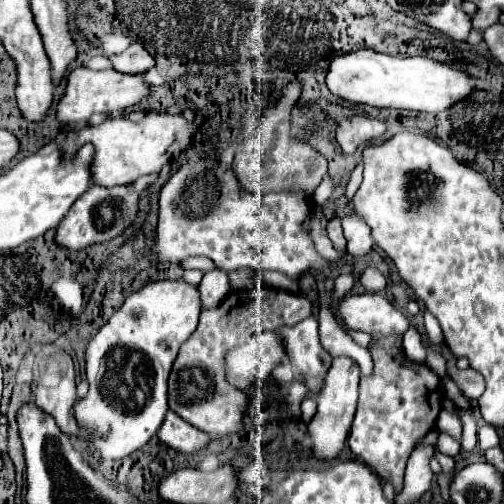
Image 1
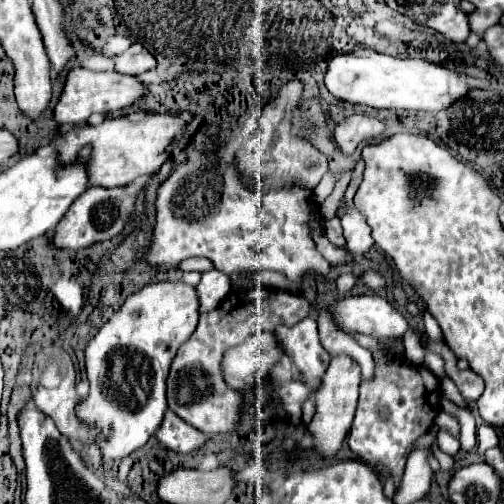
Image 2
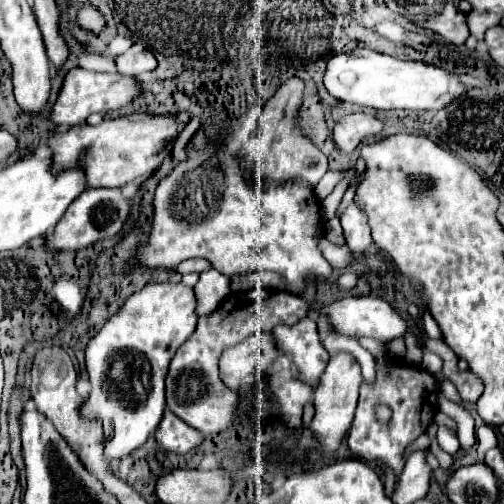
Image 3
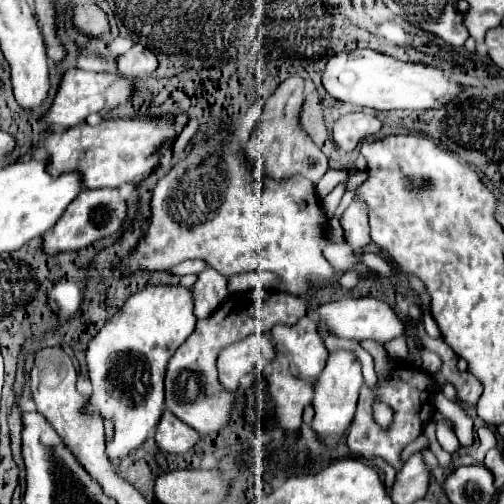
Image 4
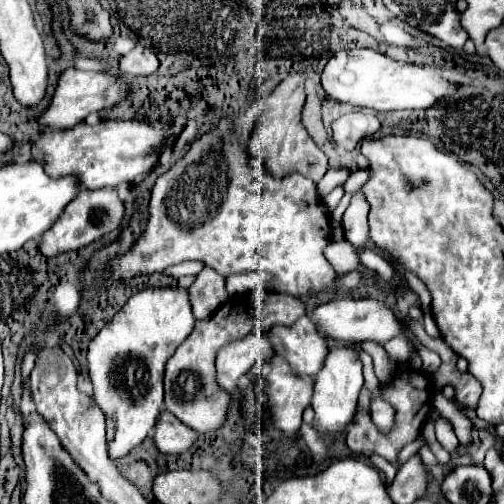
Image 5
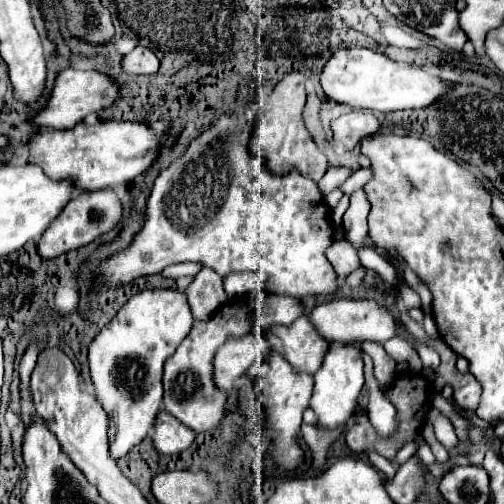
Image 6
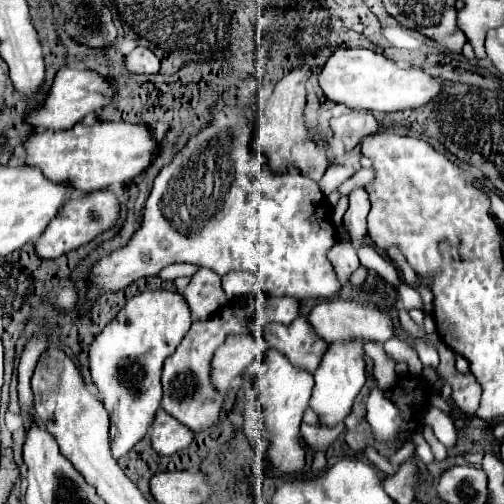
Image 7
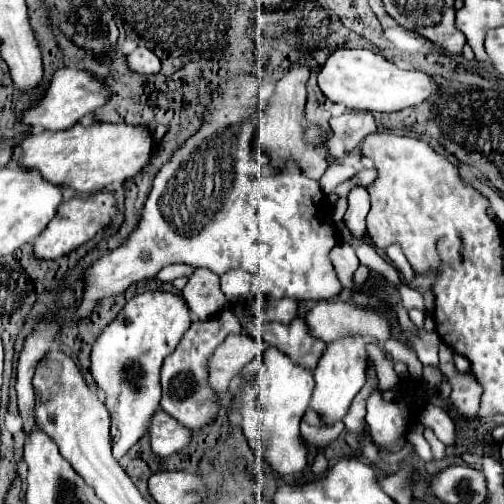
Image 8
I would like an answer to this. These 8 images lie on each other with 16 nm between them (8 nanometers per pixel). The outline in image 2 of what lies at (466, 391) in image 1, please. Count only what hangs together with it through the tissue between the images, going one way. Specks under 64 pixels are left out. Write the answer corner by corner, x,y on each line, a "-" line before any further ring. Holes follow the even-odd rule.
426,340
426,348
432,352
438,352
444,358
444,376
450,378
458,386
458,390
466,402
476,402
482,396
482,392
484,392
482,378
476,376
470,368
458,370
458,366
456,366
458,358
454,356
454,352
444,342

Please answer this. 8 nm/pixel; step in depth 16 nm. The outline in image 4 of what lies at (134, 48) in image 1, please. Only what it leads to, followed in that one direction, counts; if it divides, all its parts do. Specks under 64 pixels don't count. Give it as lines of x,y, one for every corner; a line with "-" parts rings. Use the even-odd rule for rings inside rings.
136,44
132,50
118,58
118,72
124,76
146,76
156,72
156,68
158,68
156,56
140,44

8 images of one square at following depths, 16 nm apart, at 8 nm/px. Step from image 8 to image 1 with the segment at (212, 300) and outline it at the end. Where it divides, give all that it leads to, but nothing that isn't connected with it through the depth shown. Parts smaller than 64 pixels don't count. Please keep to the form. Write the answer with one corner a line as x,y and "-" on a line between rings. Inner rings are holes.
220,270
204,272
202,282
198,284
198,292
200,292
200,300
202,300
202,310
216,308
230,292
228,274
224,274

